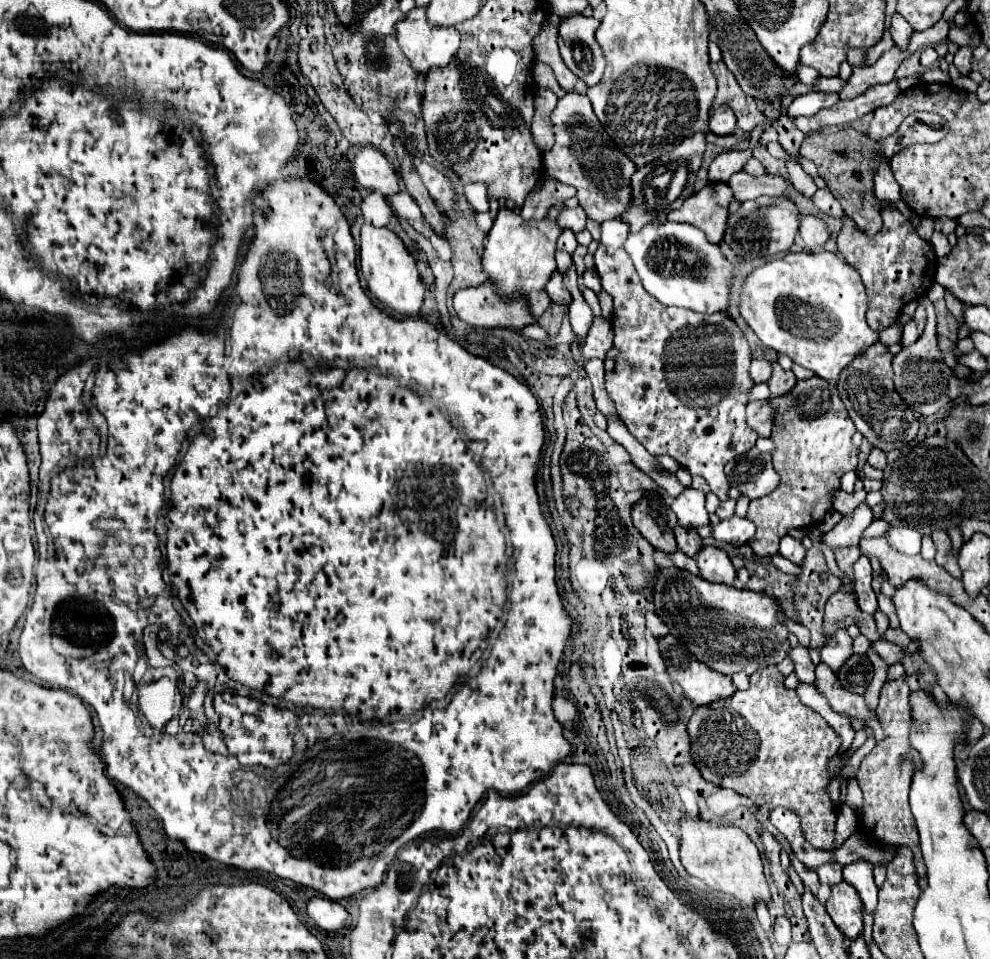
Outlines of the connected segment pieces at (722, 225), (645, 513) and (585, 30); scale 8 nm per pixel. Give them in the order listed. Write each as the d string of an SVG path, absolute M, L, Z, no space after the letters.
M708 183L704 189L690 195L680 209L670 211L668 221L696 225L706 233L708 241L720 243L726 231L730 201L732 189L726 183Z
M648 491L648 495L634 505L632 519L636 529L650 541L650 545L664 553L676 553L678 547L674 533L668 527L666 511L668 507L664 505L662 495L658 491Z
M572 17L560 23L560 55L588 87L600 83L606 65L604 51L594 37L598 25L596 17Z

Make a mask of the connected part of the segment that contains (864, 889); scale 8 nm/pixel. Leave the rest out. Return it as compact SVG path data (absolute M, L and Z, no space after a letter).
M864 859L854 861L844 867L844 881L848 881L850 885L856 887L866 911L870 911L870 913L874 913L876 903L878 903L878 887L874 883L872 869L874 869L874 865Z

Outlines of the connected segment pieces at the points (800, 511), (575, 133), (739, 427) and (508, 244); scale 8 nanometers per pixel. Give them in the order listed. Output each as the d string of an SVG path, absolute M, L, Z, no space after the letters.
M812 377L798 381L790 393L770 401L778 411L772 431L772 441L776 445L772 461L780 475L780 487L770 495L754 499L746 515L756 521L756 535L750 541L750 547L760 557L774 555L778 551L780 537L790 529L802 529L814 523L818 525L824 519L826 509L832 505L832 491L840 489L840 477L846 471L854 471L858 465L858 449L852 445L856 427L852 425L834 383Z
M566 93L552 111L552 129L556 135L556 143L552 151L544 153L546 175L556 177L560 183L576 187L576 197L588 219L596 223L620 219L632 205L630 177L636 171L636 165L630 157L614 147L612 139L596 119L588 97Z
M600 243L594 259L602 287L614 299L612 329L616 335L614 347L620 355L616 357L616 367L606 371L606 391L616 403L624 425L648 449L650 455L674 457L690 475L704 477L710 491L718 495L720 501L726 501L730 483L724 475L724 465L736 455L752 449L758 439L758 433L746 423L748 391L754 387L754 381L748 371L752 353L744 333L724 313L704 315L658 303L644 291L632 259L622 249L608 255L606 247Z
M502 205L488 233L484 259L482 259L482 265L490 275L490 281L496 283L498 293L510 297L516 291L544 289L548 279L556 271L554 251L556 251L556 239L562 231L564 229L556 221L550 221L548 217L540 221L534 219L524 221L518 213L512 213L512 209Z

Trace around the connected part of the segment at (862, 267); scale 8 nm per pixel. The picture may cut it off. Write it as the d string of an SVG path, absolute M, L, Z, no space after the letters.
M892 205L882 209L884 227L874 237L860 233L850 217L842 217L842 231L838 233L838 251L860 273L868 293L868 325L874 331L886 329L898 311L916 297L922 297L934 281L936 255L928 241L924 241L912 223Z

